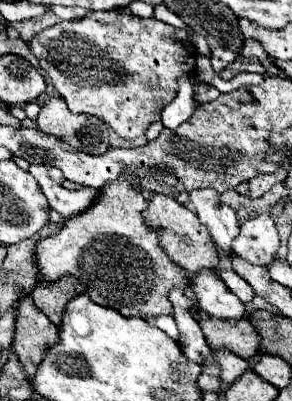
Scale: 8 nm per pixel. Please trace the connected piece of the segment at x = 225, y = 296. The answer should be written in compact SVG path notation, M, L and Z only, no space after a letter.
M201 270L193 280L191 288L195 290L195 298L201 310L205 310L213 318L221 320L239 320L243 318L245 306L243 302L233 296L225 284L219 280L217 270Z

